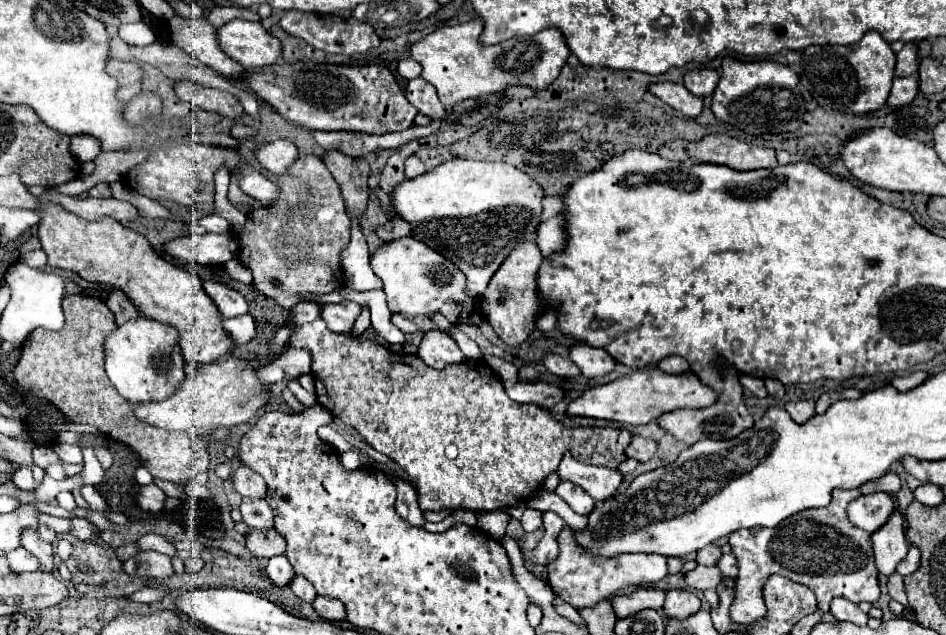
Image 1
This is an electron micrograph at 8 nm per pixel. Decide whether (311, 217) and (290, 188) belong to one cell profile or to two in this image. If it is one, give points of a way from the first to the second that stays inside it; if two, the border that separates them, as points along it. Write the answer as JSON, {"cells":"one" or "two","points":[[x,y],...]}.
{"cells":"one","points":[[303,199]]}

